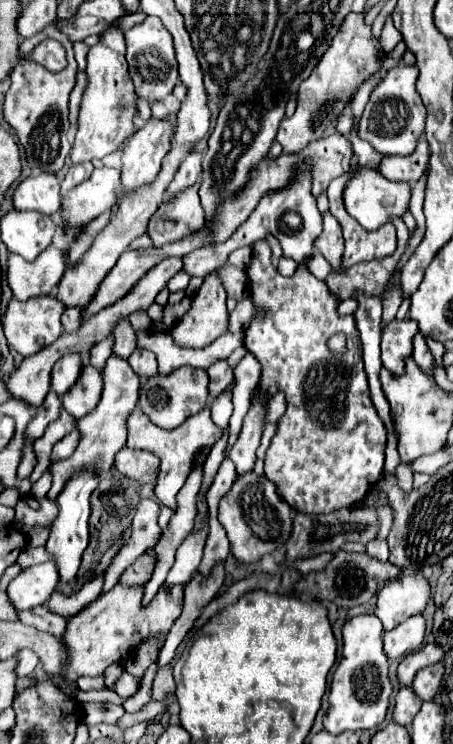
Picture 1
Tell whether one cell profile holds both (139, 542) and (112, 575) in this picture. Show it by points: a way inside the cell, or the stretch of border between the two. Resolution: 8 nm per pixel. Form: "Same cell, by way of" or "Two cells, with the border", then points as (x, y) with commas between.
Same cell, by way of (124, 557)

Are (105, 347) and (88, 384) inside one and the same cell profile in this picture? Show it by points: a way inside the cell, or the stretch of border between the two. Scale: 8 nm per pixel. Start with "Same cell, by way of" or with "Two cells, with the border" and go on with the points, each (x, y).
Two cells, with the border (87, 359), (90, 361), (92, 366), (94, 366), (96, 369), (98, 369), (98, 371), (100, 371), (100, 373), (102, 373)

